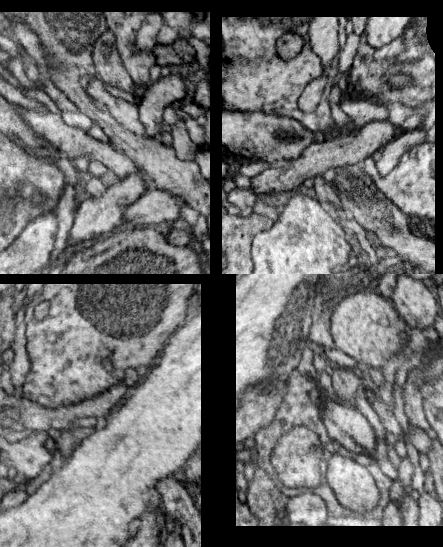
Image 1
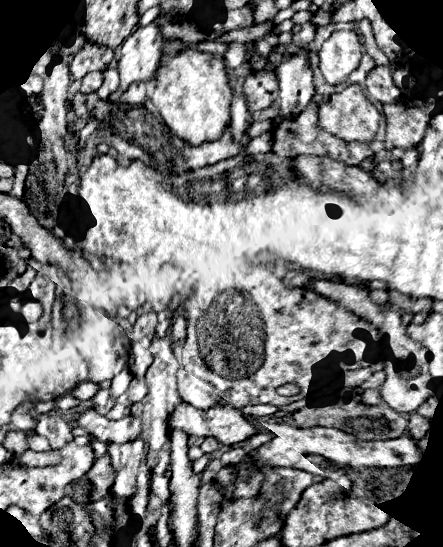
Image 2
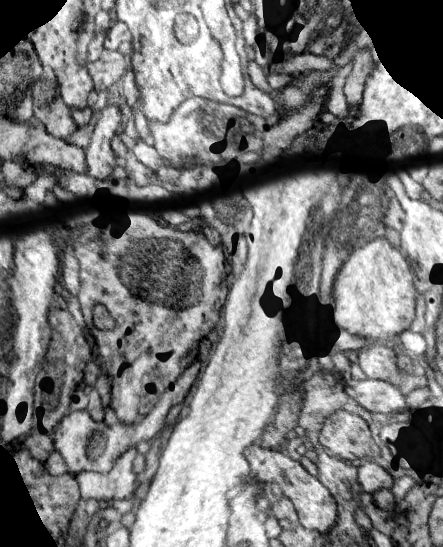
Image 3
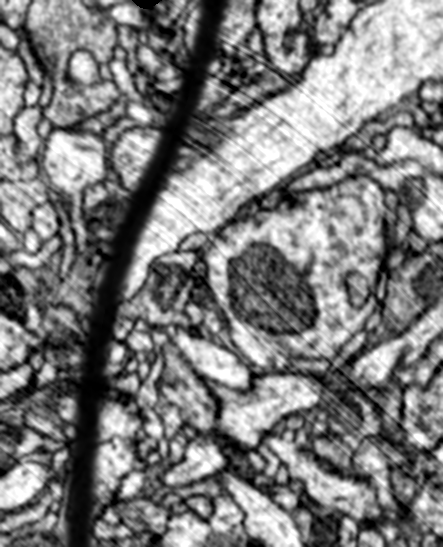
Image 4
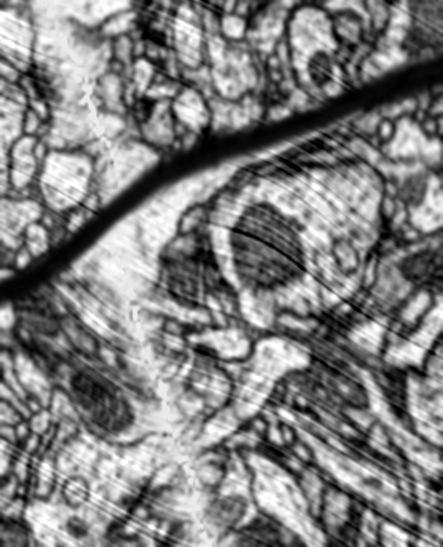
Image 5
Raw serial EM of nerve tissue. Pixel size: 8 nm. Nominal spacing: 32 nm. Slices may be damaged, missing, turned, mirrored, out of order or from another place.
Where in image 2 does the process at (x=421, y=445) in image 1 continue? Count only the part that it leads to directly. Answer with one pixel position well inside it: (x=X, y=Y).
(x=265, y=11)

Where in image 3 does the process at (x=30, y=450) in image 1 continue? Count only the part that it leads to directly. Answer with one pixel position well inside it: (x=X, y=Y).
(x=119, y=480)

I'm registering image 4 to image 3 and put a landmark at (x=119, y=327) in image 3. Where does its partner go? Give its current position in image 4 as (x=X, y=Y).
(x=349, y=273)

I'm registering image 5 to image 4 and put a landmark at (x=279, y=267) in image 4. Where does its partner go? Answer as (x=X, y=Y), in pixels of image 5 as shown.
(x=275, y=221)

